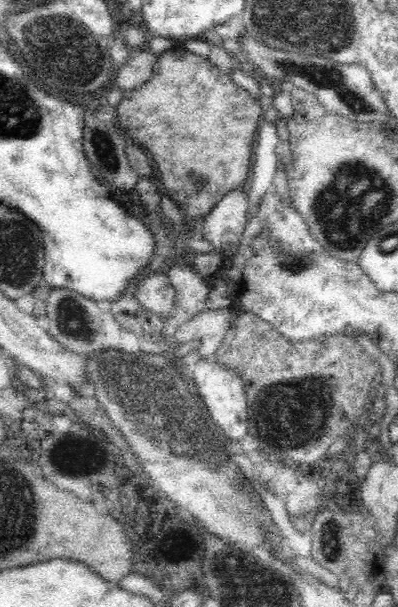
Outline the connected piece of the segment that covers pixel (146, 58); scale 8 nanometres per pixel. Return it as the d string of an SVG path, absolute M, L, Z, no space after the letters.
M131 50L129 58L115 67L117 87L126 91L145 84L145 81L149 80L149 76L153 76L153 66L155 66L158 56L149 50Z

